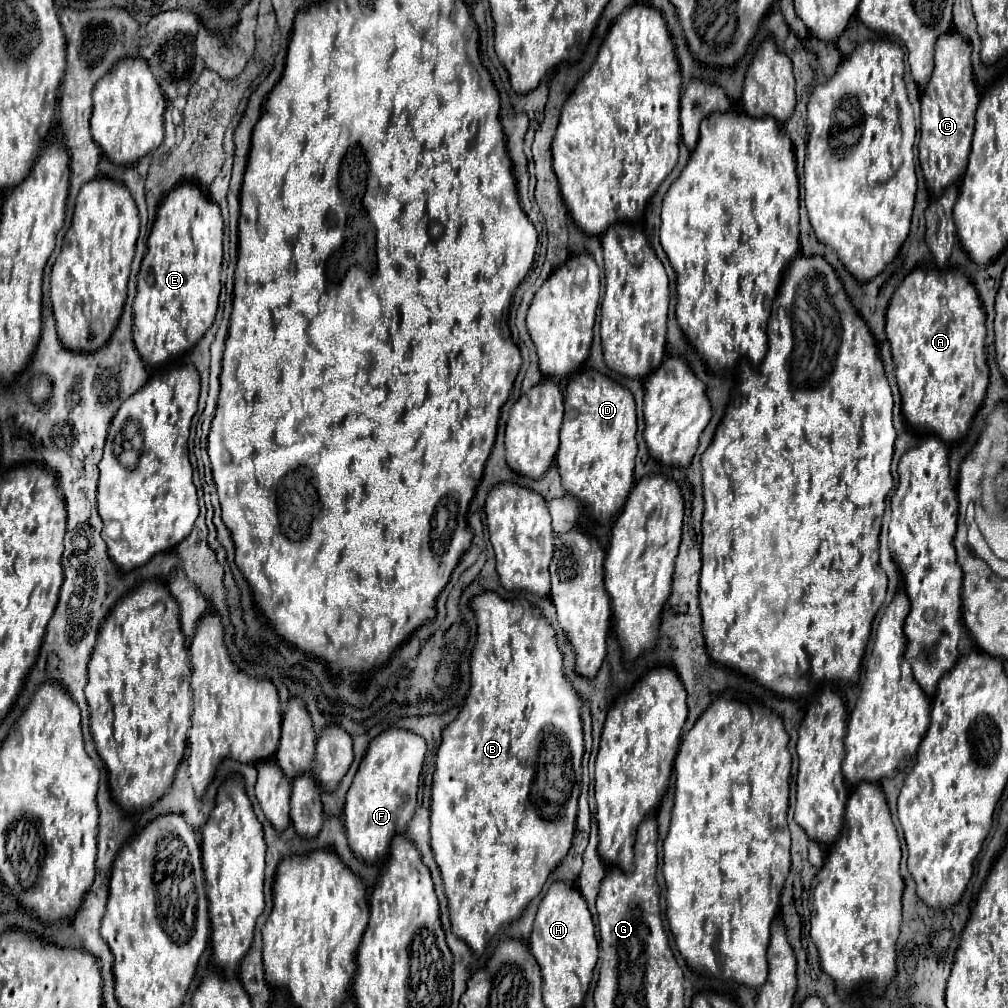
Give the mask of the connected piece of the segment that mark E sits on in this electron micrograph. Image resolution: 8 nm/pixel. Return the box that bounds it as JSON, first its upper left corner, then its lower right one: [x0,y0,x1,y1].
[133,184,223,366]

